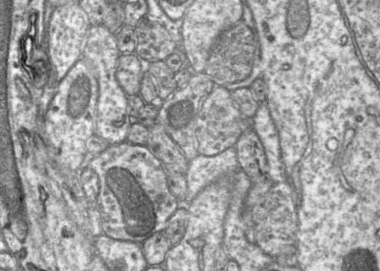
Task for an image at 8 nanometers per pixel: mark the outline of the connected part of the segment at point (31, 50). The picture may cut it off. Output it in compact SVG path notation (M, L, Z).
M26 37L22 42L22 52L22 64L30 82L38 88L43 88L52 72L46 42L35 44L31 37Z

